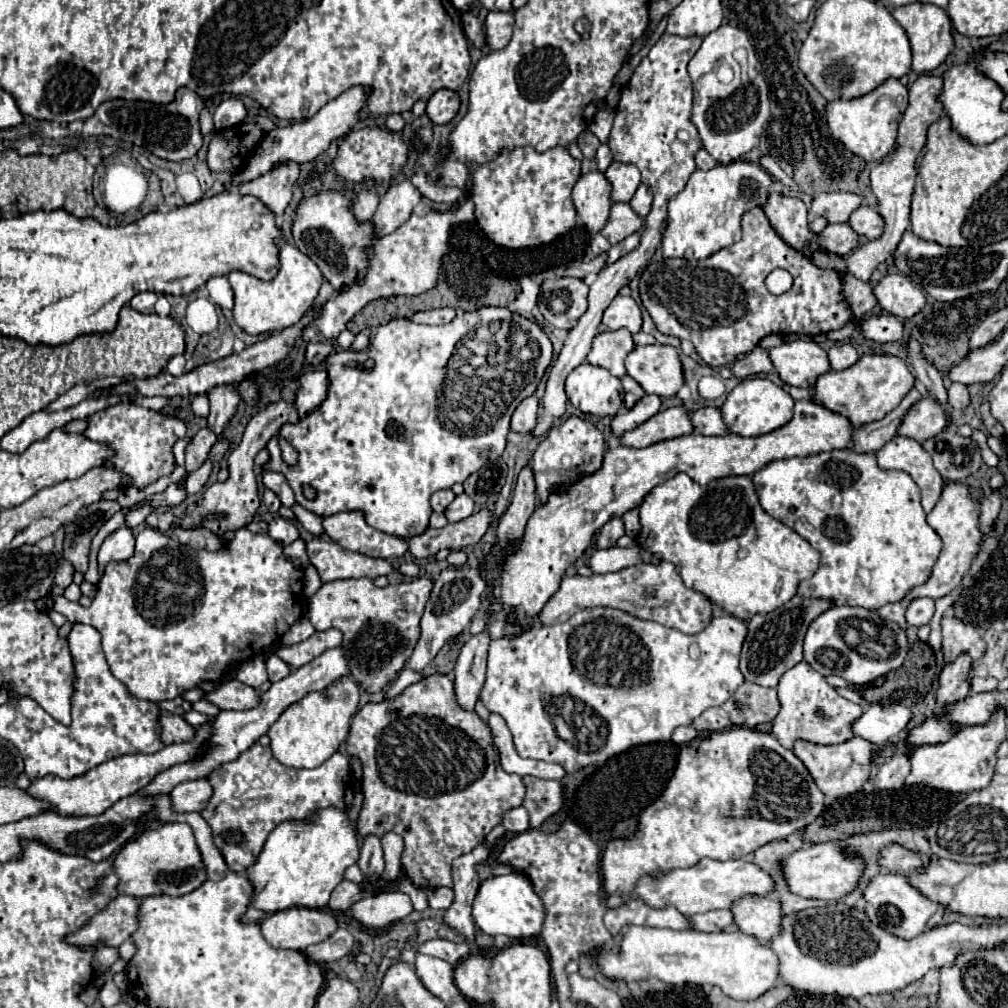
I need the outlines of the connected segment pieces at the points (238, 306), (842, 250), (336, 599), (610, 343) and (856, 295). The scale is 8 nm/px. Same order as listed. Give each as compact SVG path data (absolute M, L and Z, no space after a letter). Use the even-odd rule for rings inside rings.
M291 244L281 246L281 268L275 280L265 282L247 276L243 272L231 272L227 278L235 292L235 308L233 308L235 322L247 334L255 336L263 332L277 332L297 324L297 320L301 320L301 316L313 306L323 282L323 274L317 268L317 264Z
M849 222L841 224L829 224L821 232L821 240L825 240L825 248L831 252L837 252L839 256L849 254L859 244L859 234L849 226Z
M349 578L349 580L333 580L323 584L313 598L307 600L305 614L309 616L315 630L337 628L343 632L343 654L347 658L349 676L357 680L357 684L365 692L381 692L389 682L393 682L399 672L407 666L407 660L413 654L413 648L419 640L419 620L425 610L425 602L429 600L429 592L433 582L429 578L405 580L401 584L389 584L379 588L371 578ZM413 592L417 604L413 610L401 602L401 594ZM405 610L407 618L399 618L395 612Z
M627 328L621 330L605 330L599 332L593 340L593 348L587 356L587 362L593 366L607 368L613 376L623 378L627 374L625 370L625 356L635 348L631 340L631 332Z
M847 274L843 280L843 296L849 302L855 318L863 318L877 304L877 298L873 294L873 284L863 282L851 274Z

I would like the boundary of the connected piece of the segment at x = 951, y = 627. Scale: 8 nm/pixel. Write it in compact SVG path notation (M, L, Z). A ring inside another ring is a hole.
M953 616L943 618L943 662L951 664L959 654L971 656L971 674L977 670L979 660L985 656L987 644L983 636L967 624L953 620Z

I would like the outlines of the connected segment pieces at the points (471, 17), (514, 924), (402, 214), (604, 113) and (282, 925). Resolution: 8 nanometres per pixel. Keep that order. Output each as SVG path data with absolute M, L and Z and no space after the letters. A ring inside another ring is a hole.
M463 12L461 20L463 20L463 32L465 32L467 40L473 42L477 48L481 48L485 42L485 36L483 36L483 28L481 28L481 22L477 20L477 16L473 12Z
M511 872L505 876L491 876L481 882L479 892L473 900L473 922L489 936L509 936L509 938L529 938L541 932L541 924L545 918L543 904L539 896L533 892L531 882L519 872Z
M401 180L393 184L383 200L379 202L377 212L371 218L373 224L373 236L381 238L391 232L395 232L403 222L409 220L413 208L419 204L421 194L411 184L411 180Z
M605 104L605 106L597 112L597 116L593 118L593 122L591 122L591 126L589 126L589 130L591 130L603 144L609 140L609 132L611 132L611 128L613 128L613 118L615 118L615 110Z
M315 908L281 910L261 922L261 934L273 948L299 952L327 940L337 928L333 914Z

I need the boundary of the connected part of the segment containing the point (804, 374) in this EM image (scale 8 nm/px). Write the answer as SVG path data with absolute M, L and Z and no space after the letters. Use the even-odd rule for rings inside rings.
M783 342L769 350L769 356L781 380L791 386L813 388L815 380L831 370L827 352L815 342Z

